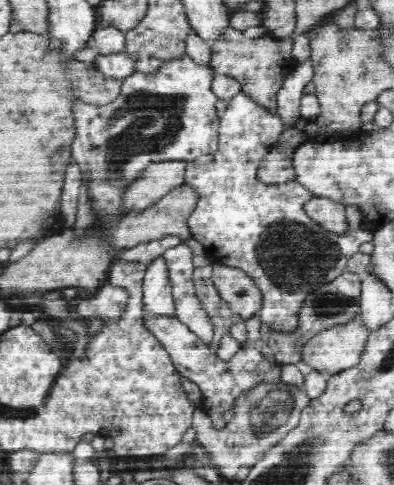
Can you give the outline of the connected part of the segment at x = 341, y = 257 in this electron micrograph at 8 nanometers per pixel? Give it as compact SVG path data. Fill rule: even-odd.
M241 91L231 97L219 121L218 148L213 160L207 164L187 162L184 175L185 184L195 188L195 195L199 196L199 201L187 220L192 239L203 245L205 255L215 263L234 266L253 278L263 295L262 308L259 308L257 315L261 317L262 324L270 325L270 329L279 333L292 333L299 325L297 315L308 295L317 291L320 285L327 285L327 282L335 281L336 277L346 273L350 258L359 253L359 248L368 239L374 239L374 235L369 235L367 231L335 234L316 224L303 210L303 205L315 196L304 185L295 182L281 188L258 180L260 161L275 147L279 136L289 128L291 127L282 121L275 109L266 109L266 106L259 105L249 94Z

